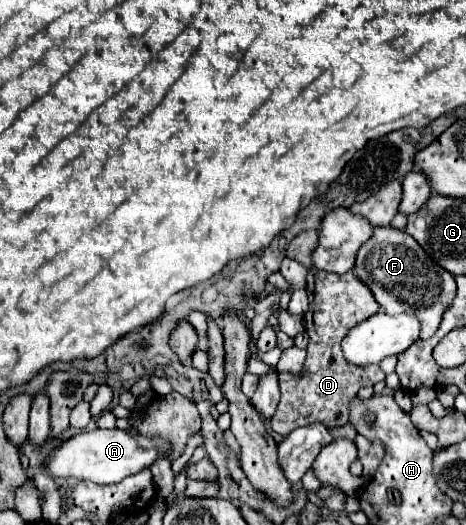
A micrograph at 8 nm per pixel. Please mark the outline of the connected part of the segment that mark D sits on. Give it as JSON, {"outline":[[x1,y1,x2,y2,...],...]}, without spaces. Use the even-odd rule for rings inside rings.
{"outline":[[314,229,302,231,298,237,294,237,288,245,288,257,296,259,300,265,308,269,308,299,312,309,312,323,306,325,308,333,308,355,306,363,302,367,300,377,288,377,278,375,280,381,280,403,278,411,274,415,272,431,286,437,290,431,310,425,310,423,322,423,326,427,340,427,348,423,348,417,344,417,344,411,348,409,348,401,366,385,376,385,378,381,384,381,384,371,378,365,370,367,352,367,352,363,346,363,342,355,342,339,346,333,356,327,358,323,366,321,368,317,376,315,380,311,374,295,368,291,368,287,352,273,328,273,322,269,316,269,312,265,312,249,318,245,318,233],[294,249,300,249,294,253]]}

